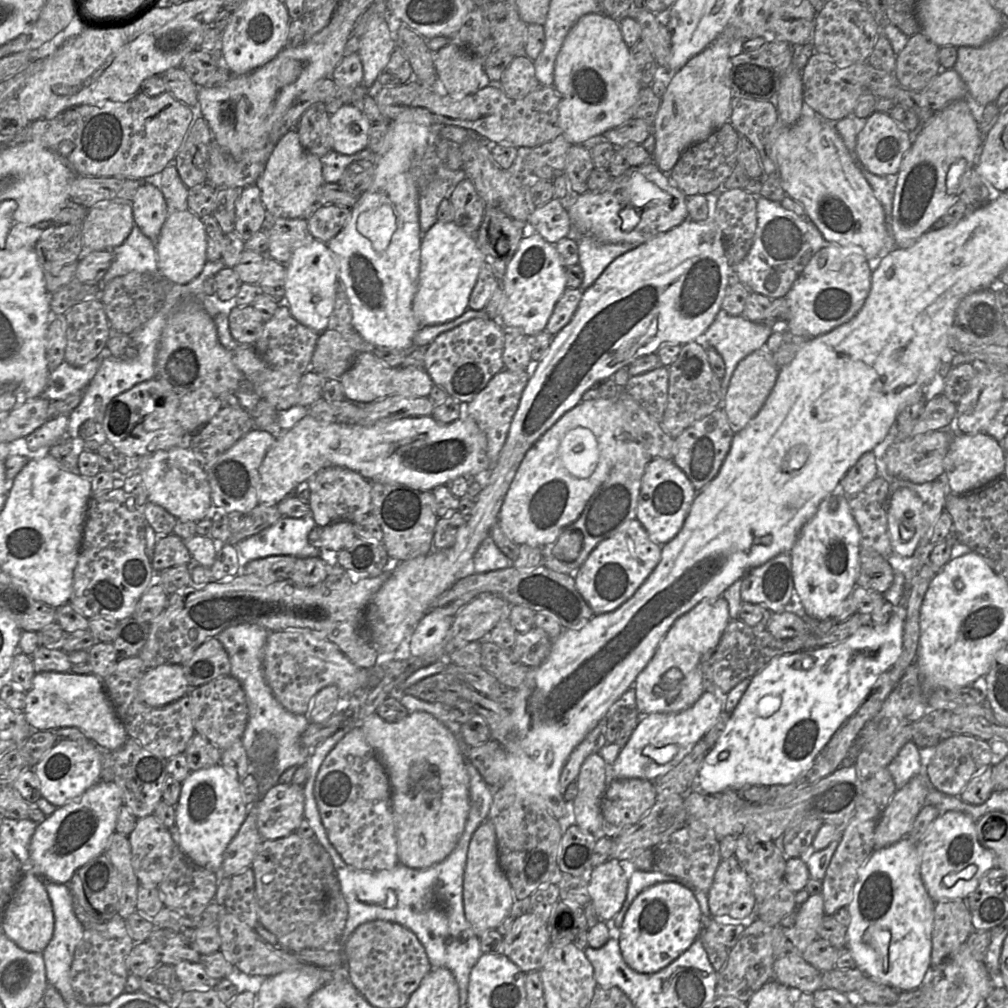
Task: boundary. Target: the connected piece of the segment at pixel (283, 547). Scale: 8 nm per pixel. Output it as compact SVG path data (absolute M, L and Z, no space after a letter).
M311 512L302 518L281 517L273 525L247 537L236 545L248 561L277 555L295 556L297 558L319 557L320 549L308 541L308 535L315 526L316 523Z

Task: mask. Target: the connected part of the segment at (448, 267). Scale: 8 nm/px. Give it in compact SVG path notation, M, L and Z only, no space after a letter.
M453 221L436 222L423 236L420 248L420 273L418 289L413 299L413 312L421 326L450 322L461 316L469 305L469 298L487 256L477 245L475 236L463 231Z

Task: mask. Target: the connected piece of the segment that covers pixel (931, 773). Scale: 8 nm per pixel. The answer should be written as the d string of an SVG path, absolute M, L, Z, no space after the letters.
M966 734L945 735L935 747L935 753L924 775L930 787L951 795L959 796L969 781L984 768L991 766L992 751L989 742Z

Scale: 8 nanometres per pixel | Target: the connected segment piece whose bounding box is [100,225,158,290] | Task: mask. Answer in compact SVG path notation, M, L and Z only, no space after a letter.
M133 226L125 241L112 249L114 259L100 280L100 290L112 279L129 272L158 272L156 241L145 236L139 227Z

